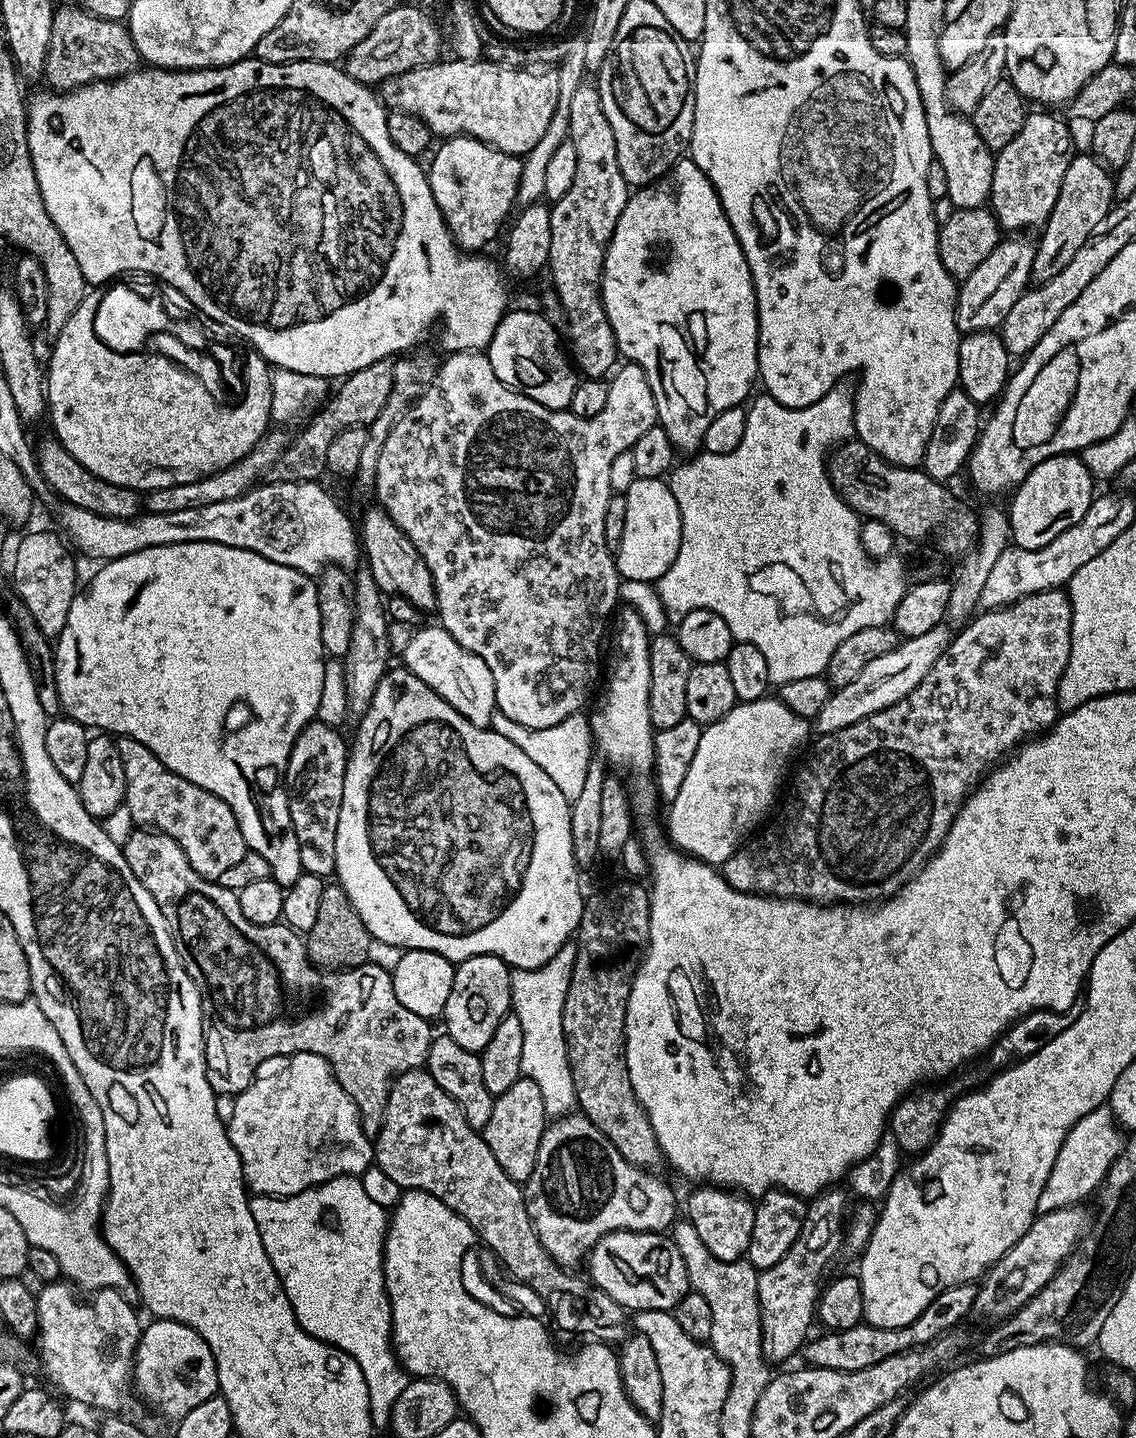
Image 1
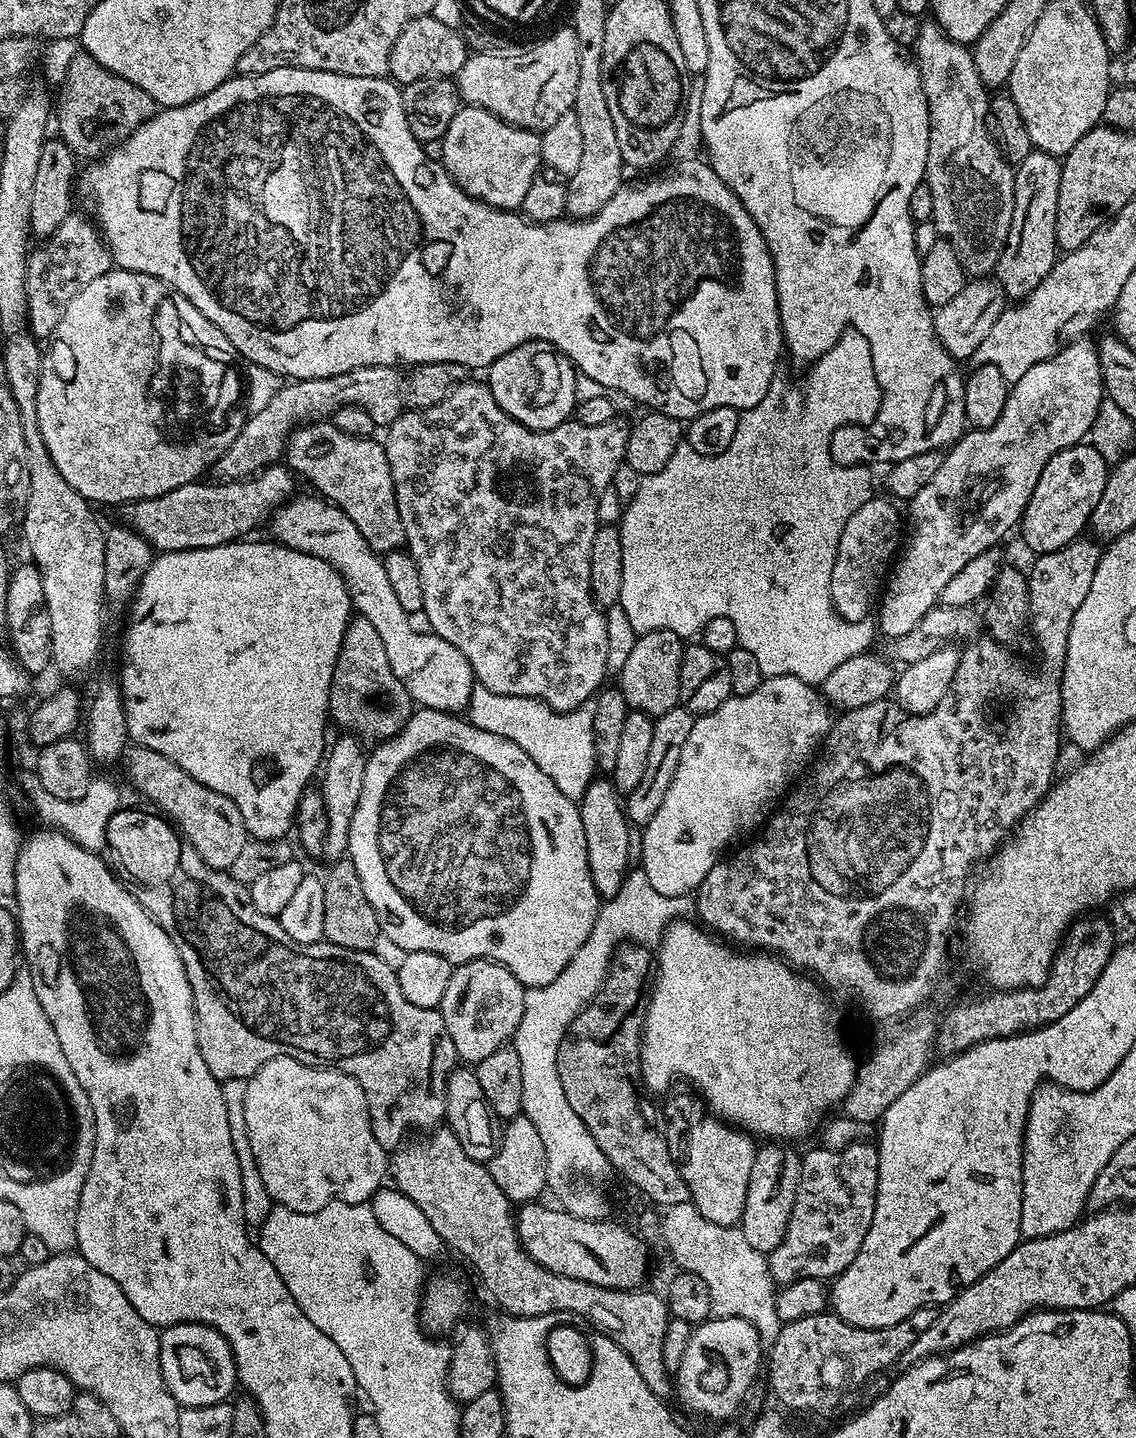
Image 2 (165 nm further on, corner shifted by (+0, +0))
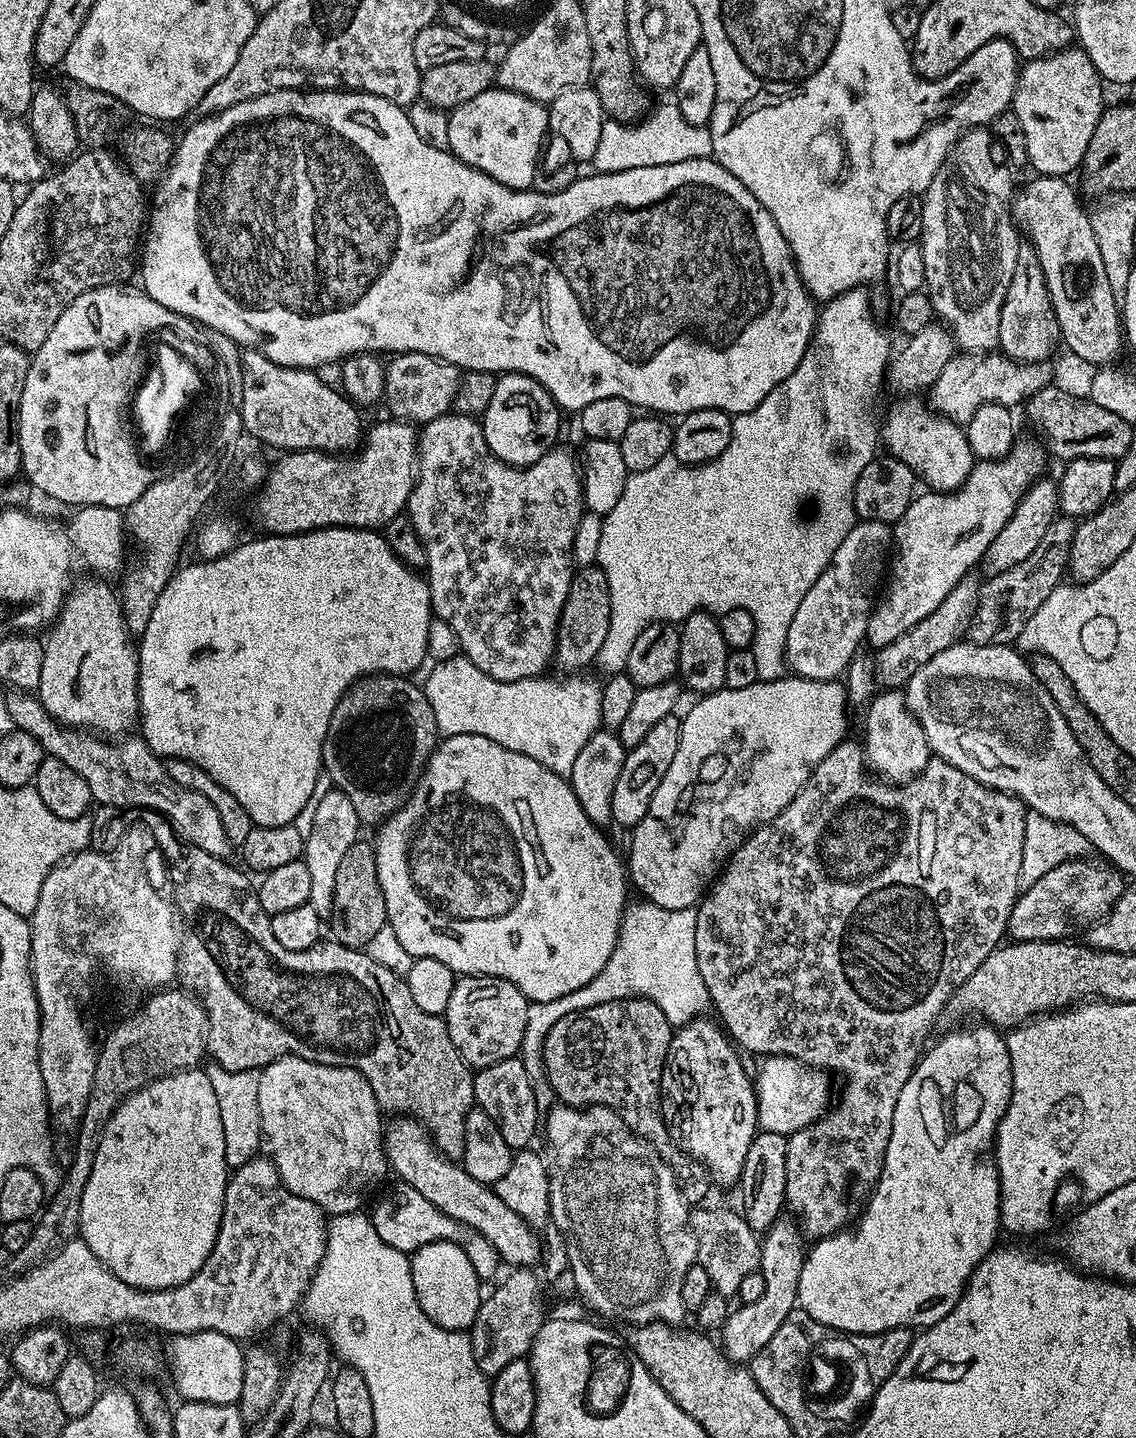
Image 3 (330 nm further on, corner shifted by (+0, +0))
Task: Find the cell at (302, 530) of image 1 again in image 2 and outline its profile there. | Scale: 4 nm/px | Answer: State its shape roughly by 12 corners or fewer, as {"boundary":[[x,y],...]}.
{"boundary":[[316,494],[271,539],[330,562],[419,707],[463,713],[472,663],[412,628],[362,530]]}

